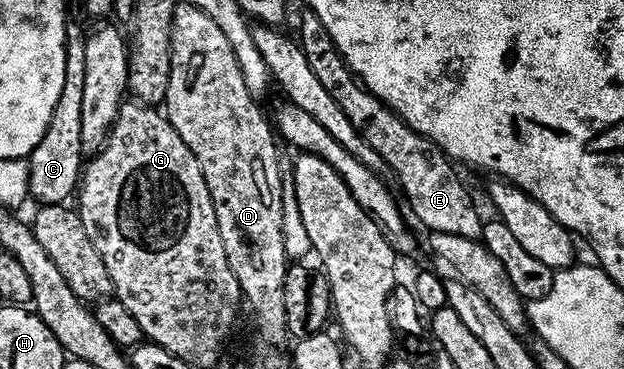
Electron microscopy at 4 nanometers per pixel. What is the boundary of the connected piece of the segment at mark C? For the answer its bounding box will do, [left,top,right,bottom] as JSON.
[28,19,86,205]

